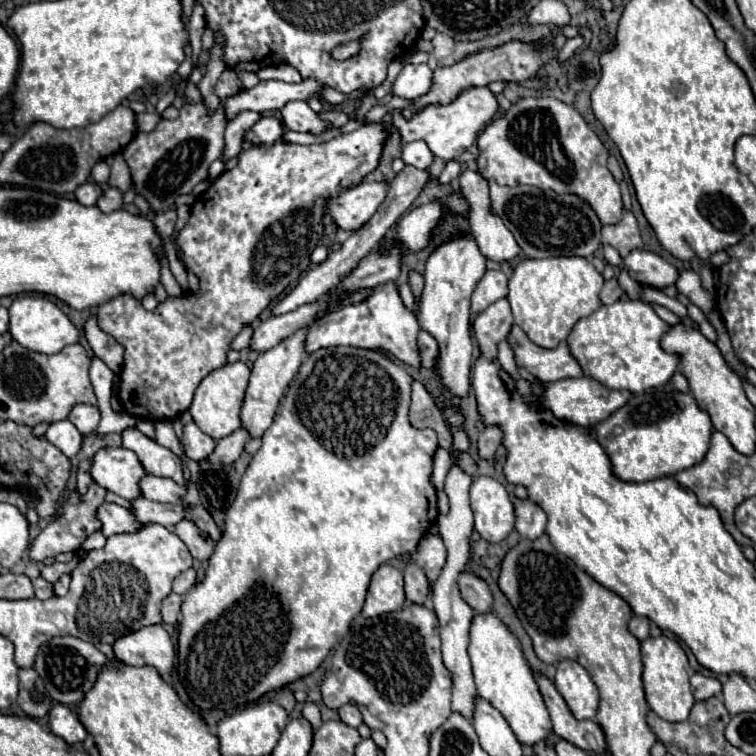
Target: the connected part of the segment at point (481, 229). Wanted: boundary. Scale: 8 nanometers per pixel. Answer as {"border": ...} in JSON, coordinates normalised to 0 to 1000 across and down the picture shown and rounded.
{"border":[[[614,225],[608,230],[608,251],[619,267],[619,291],[622,291],[622,307],[635,328],[635,333],[653,344],[653,347],[667,347],[667,344],[677,344],[680,339],[688,336],[688,325],[683,323],[677,307],[667,299],[664,288],[659,283],[651,280],[651,267],[648,267],[648,257],[646,257],[646,238],[638,235],[632,228],[627,225]]]}

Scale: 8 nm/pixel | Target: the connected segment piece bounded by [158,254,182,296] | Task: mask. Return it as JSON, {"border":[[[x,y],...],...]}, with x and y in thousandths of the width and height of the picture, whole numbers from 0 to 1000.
{"border":[[[209,336],[209,344],[212,344],[212,352],[214,352],[214,354],[212,354],[212,365],[214,365],[214,376],[217,376],[220,386],[222,386],[225,392],[238,392],[241,384],[238,384],[233,368],[230,368],[228,360],[225,360],[225,352],[222,352],[220,339],[217,339],[217,336]]]}

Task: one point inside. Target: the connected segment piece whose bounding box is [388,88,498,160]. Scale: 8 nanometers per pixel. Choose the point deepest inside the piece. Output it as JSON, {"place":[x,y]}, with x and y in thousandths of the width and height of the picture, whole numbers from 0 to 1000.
{"place":[593,171]}

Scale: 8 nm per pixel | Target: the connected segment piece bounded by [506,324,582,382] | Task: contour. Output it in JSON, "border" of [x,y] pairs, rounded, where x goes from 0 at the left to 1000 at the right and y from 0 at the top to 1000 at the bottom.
{"border":[[[677,429],[677,437],[669,450],[680,463],[683,481],[696,487],[717,505],[770,497],[770,489],[765,479],[754,471],[749,452],[741,452],[735,460],[728,460],[728,463],[714,460],[683,429]]]}

